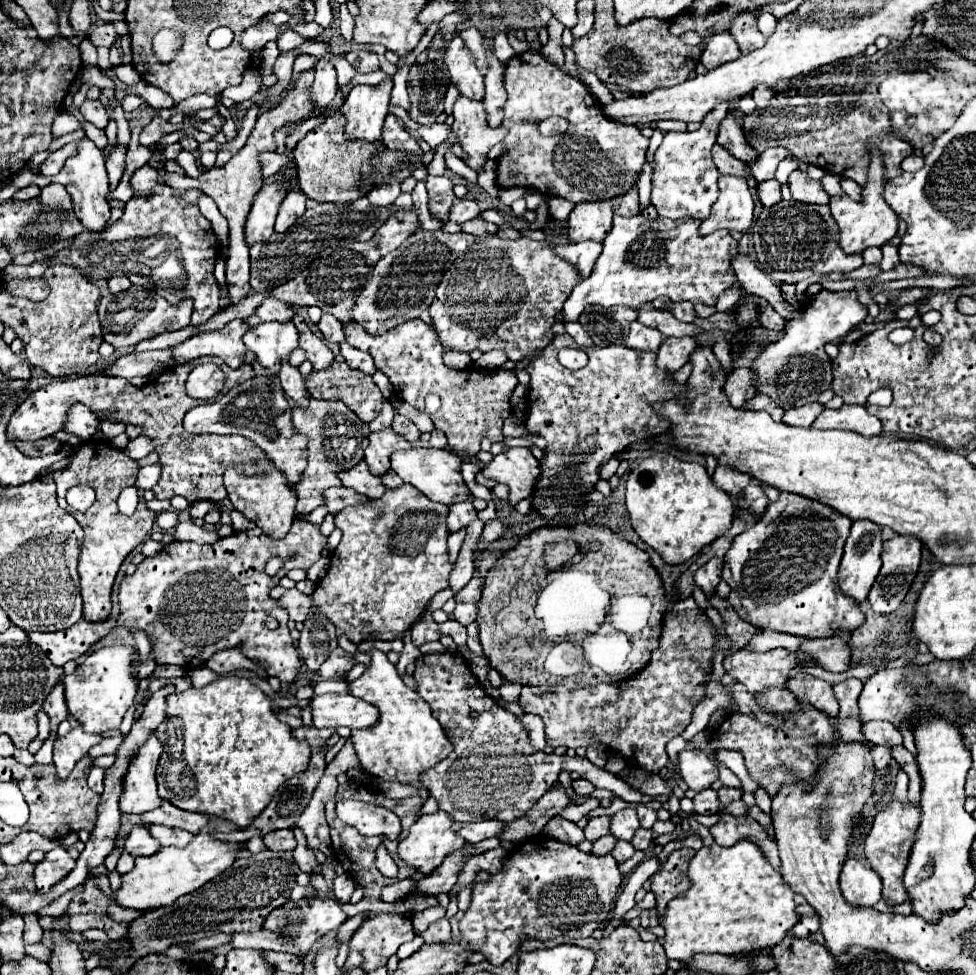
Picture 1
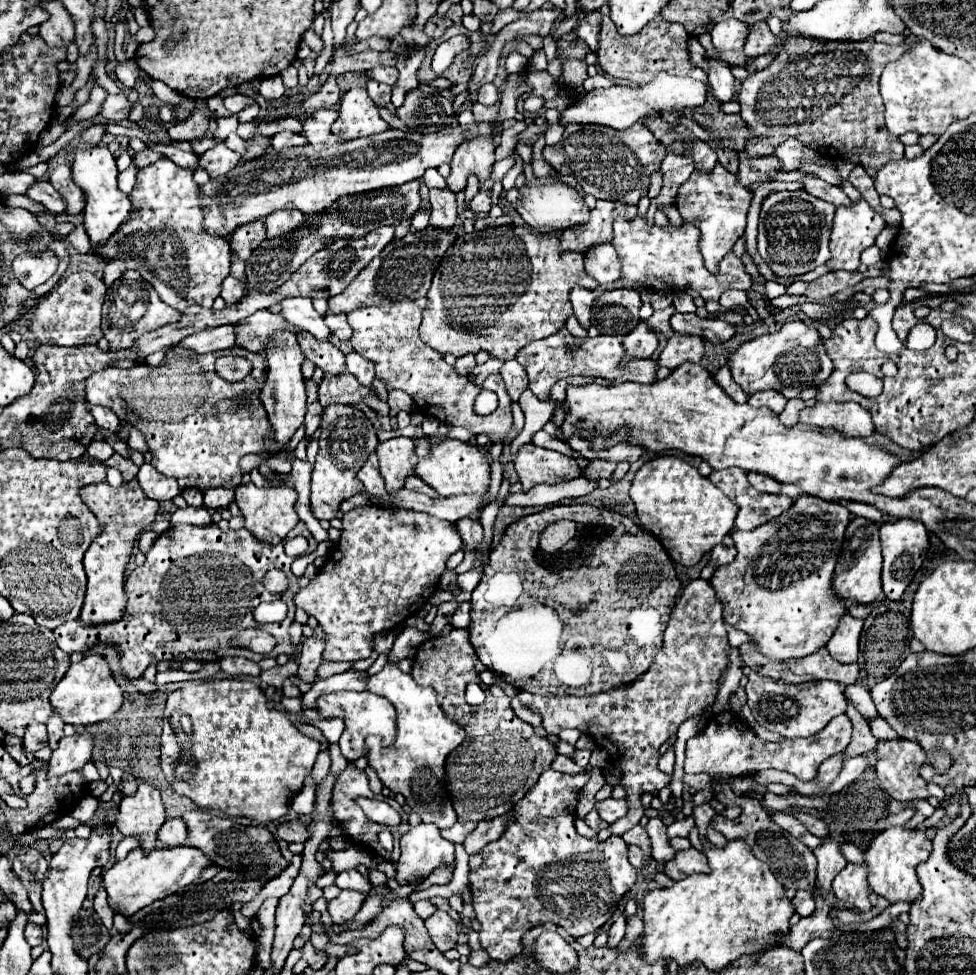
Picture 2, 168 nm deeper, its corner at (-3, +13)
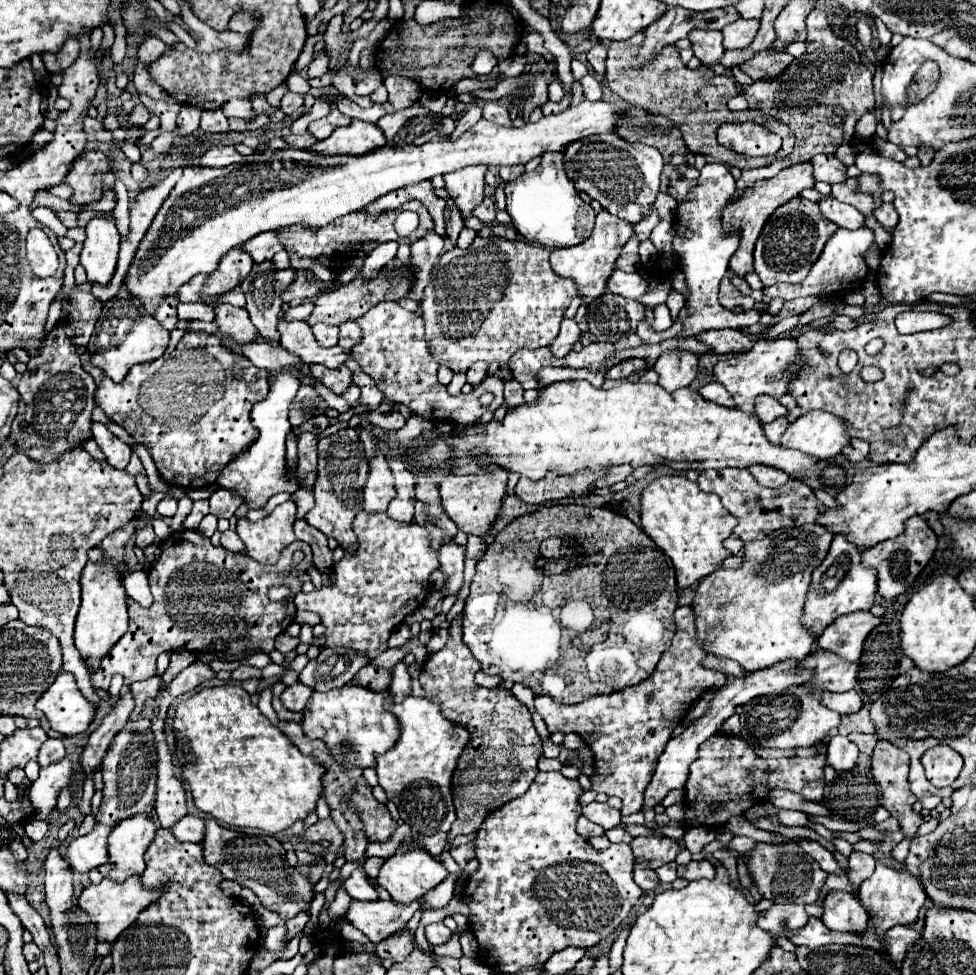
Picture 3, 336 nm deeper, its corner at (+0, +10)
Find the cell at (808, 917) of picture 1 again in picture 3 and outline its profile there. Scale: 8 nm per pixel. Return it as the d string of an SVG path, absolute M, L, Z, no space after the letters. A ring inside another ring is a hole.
M774 904L758 918L758 926L774 936L786 936L788 932L798 932L806 926L806 922L808 914L804 912L804 906L794 904Z

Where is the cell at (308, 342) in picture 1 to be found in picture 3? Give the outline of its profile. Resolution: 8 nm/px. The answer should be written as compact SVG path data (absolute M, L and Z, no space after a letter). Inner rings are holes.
M310 364L310 374L320 380L326 388L330 388L334 394L342 394L344 388L352 384L352 372L342 364L340 368L332 370L322 364Z

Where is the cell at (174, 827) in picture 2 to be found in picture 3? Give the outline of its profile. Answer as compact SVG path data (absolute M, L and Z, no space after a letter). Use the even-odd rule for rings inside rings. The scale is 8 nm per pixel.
M184 816L170 828L170 832L174 834L176 840L182 842L202 842L202 824L204 824L202 818Z

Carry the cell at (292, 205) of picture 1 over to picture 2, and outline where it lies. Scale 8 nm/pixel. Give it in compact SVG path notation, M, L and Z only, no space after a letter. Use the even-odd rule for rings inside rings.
M277 211L271 213L265 219L265 229L267 229L267 239L275 239L279 235L287 235L293 229L297 229L303 223L303 215L299 211Z

